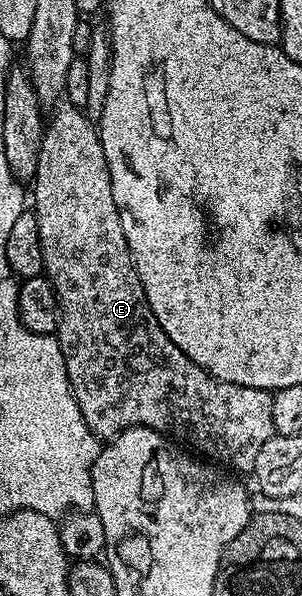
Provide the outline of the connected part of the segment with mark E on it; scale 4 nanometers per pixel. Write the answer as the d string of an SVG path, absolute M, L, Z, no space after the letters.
M67 102L61 103L60 106L61 108L53 116L51 113L46 120L42 150L38 150L38 170L36 177L30 181L30 204L36 213L38 234L42 238L43 275L48 277L52 289L56 292L58 319L54 335L62 346L62 354L66 362L66 374L70 378L70 386L74 398L78 402L78 410L82 410L82 418L86 418L86 426L90 426L92 433L104 442L114 439L118 433L127 428L153 428L155 432L163 432L165 436L183 442L189 449L203 454L209 461L215 462L233 473L251 473L256 467L258 450L262 450L262 446L266 446L266 442L274 434L272 392L267 388L238 386L225 380L219 380L207 372L205 368L194 363L182 350L178 350L178 346L174 346L174 342L170 342L166 330L162 330L158 318L154 318L154 310L150 310L150 302L146 298L140 275L132 261L132 251L128 248L126 234L122 234L122 222L118 214L118 206L114 206L114 190L110 182L110 170L106 162L106 154L102 150L97 125L89 120L87 111L73 108Z

